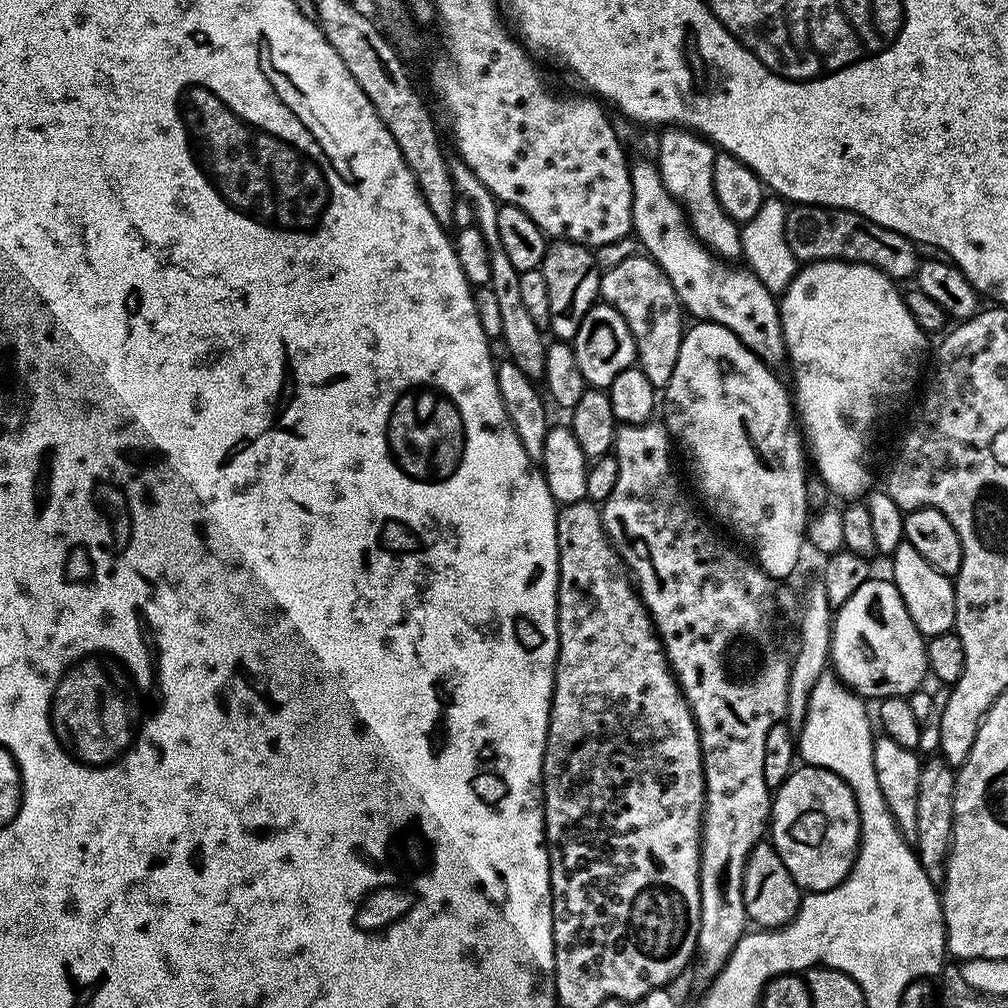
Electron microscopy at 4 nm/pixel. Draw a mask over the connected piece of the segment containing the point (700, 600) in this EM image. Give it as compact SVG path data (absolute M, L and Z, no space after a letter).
M645 422L642 424L626 424L617 427L616 442L614 445L614 457L616 456L616 481L608 492L608 501L602 504L604 517L604 529L608 535L608 541L620 555L624 567L630 573L630 579L640 594L640 601L646 606L657 633L662 641L664 653L668 655L668 662L672 666L672 673L680 682L680 689L684 691L684 697L688 699L688 705L692 707L692 717L696 719L696 729L700 735L700 749L702 750L702 762L704 763L704 820L700 824L700 925L698 926L698 938L696 939L696 954L694 957L694 969L696 976L704 986L716 979L716 975L726 966L730 954L734 954L734 946L749 931L750 921L746 914L746 902L742 898L742 882L746 862L750 858L750 850L755 844L761 843L763 834L770 824L772 815L773 793L766 786L762 774L762 758L766 755L766 734L775 724L781 723L788 714L788 670L790 667L789 657L784 657L780 644L776 641L776 632L772 629L772 616L768 611L772 608L772 587L774 581L771 576L765 574L763 568L756 563L755 559L743 556L736 548L731 548L702 517L696 513L694 505L688 501L676 472L672 469L673 441L670 433L663 423Z

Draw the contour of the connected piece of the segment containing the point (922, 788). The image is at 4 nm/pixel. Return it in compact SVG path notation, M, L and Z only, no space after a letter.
M933 754L929 760L927 757L921 763L918 778L918 830L914 847L922 870L926 870L930 882L937 886L944 883L944 861L948 858L948 850L952 843L955 789L956 772L953 765L944 761L943 756Z

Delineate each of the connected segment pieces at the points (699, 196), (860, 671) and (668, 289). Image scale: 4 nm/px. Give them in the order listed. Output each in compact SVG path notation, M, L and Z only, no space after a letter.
M679 126L665 127L659 135L658 154L654 163L660 169L666 190L670 190L672 197L684 209L684 215L688 217L688 223L698 239L717 256L729 262L735 261L741 255L741 225L728 217L718 202L718 194L714 194L714 158L717 149L705 137Z
M870 578L858 591L846 598L841 608L835 609L832 621L832 651L830 664L837 676L861 698L876 696L906 696L919 689L925 682L924 676L929 675L926 662L925 637L914 626L910 614L906 610L906 602L902 602L902 594L898 594L891 579L876 580Z
M637 254L626 258L626 262L618 262L618 266L603 269L599 299L614 306L614 310L626 318L626 326L630 326L630 334L634 334L636 364L642 374L650 378L657 390L667 389L674 366L678 366L678 350L686 331L686 316L670 278L666 278L651 256Z

